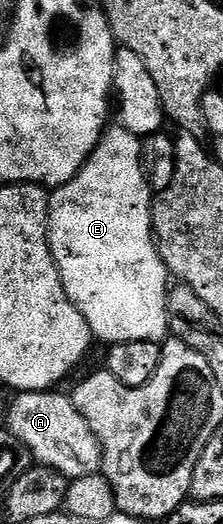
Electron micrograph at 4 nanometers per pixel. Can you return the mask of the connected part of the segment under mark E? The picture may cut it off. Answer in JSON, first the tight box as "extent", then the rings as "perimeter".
{"extent":[48,124,170,344],"perimeter":[[[112,124],[105,129],[99,144],[86,160],[83,168],[66,184],[55,187],[48,200],[48,243],[56,261],[62,284],[66,288],[66,296],[82,312],[86,324],[90,324],[93,339],[97,343],[111,344],[126,340],[150,340],[163,343],[170,334],[168,320],[168,292],[170,289],[170,275],[162,256],[156,247],[156,239],[152,236],[152,200],[154,191],[148,186],[148,181],[142,168],[142,138],[141,135],[130,132],[123,124]]]}

